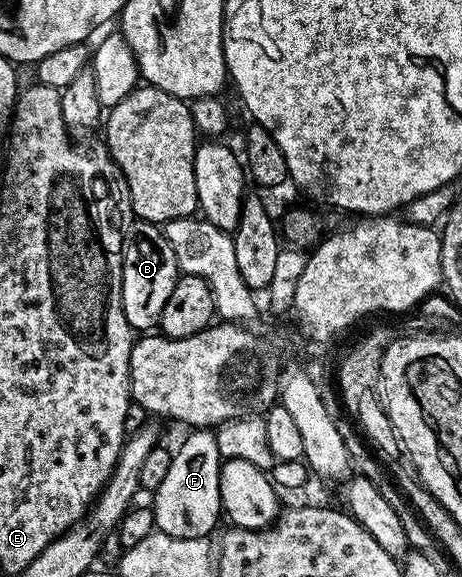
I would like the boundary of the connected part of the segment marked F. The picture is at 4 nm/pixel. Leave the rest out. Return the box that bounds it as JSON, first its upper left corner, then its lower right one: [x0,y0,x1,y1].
[151,428,223,538]

